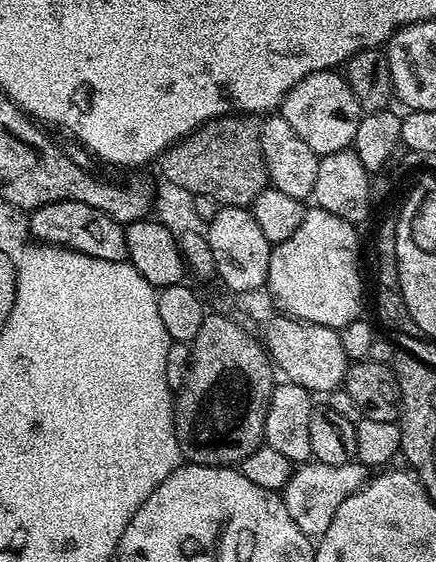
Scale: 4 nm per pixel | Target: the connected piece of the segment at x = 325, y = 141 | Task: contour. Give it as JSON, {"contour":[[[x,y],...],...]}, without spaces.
{"contour":[[[323,69],[306,75],[306,79],[290,87],[278,106],[279,116],[284,117],[286,123],[290,123],[295,133],[310,146],[310,151],[320,157],[347,150],[354,135],[358,135],[358,123],[362,116],[358,99],[354,99],[354,91],[350,91],[347,80],[338,74],[331,69]]]}

